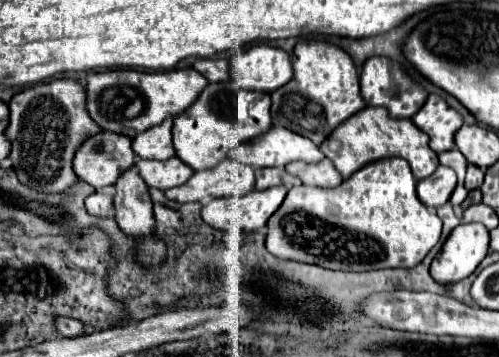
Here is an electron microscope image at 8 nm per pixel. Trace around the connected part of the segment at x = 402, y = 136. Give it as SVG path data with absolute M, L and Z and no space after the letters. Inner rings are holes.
M366 106L364 110L356 112L346 122L342 122L320 144L320 150L328 160L332 160L332 164L342 174L342 178L350 178L362 166L366 166L374 160L380 160L380 158L390 158L390 156L400 156L400 158L408 160L416 180L428 178L438 168L438 156L434 150L430 150L428 136L422 130L418 130L412 120L390 118L388 110L372 108L372 106Z

